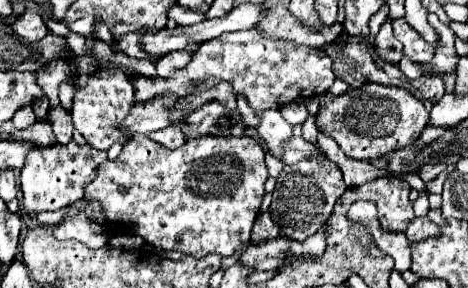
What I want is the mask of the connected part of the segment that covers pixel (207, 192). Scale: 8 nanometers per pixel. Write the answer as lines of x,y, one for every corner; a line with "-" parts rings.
134,134
130,144
126,144
120,152
120,156
116,160
106,160
100,168
98,168
98,174
96,178
86,184
84,188
84,200
96,200
102,208
102,216
106,218
108,224
112,224
114,228
122,228
122,230
128,230
132,234
140,234
150,246
154,248
164,248
164,250
178,250
182,254
190,254
194,258
204,258
206,254
220,254
220,256
230,256
234,254
236,250
240,250
240,244
242,242
248,242
250,240
250,234
252,234
252,226
254,226
254,218
256,218
256,212
260,208
260,202
262,202
262,196
264,196
264,182
268,180
268,168
264,164
264,146
260,140
256,138
250,138
250,136
226,136
226,138
218,138
218,136
202,136
202,138
190,138
186,140
178,150
166,150
162,146
158,146
158,142
150,140
148,136
142,136
142,134

